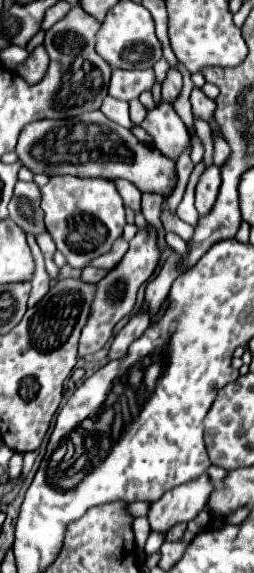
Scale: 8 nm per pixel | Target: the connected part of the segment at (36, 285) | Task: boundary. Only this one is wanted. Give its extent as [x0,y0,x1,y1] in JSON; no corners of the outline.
[27,243,49,307]

